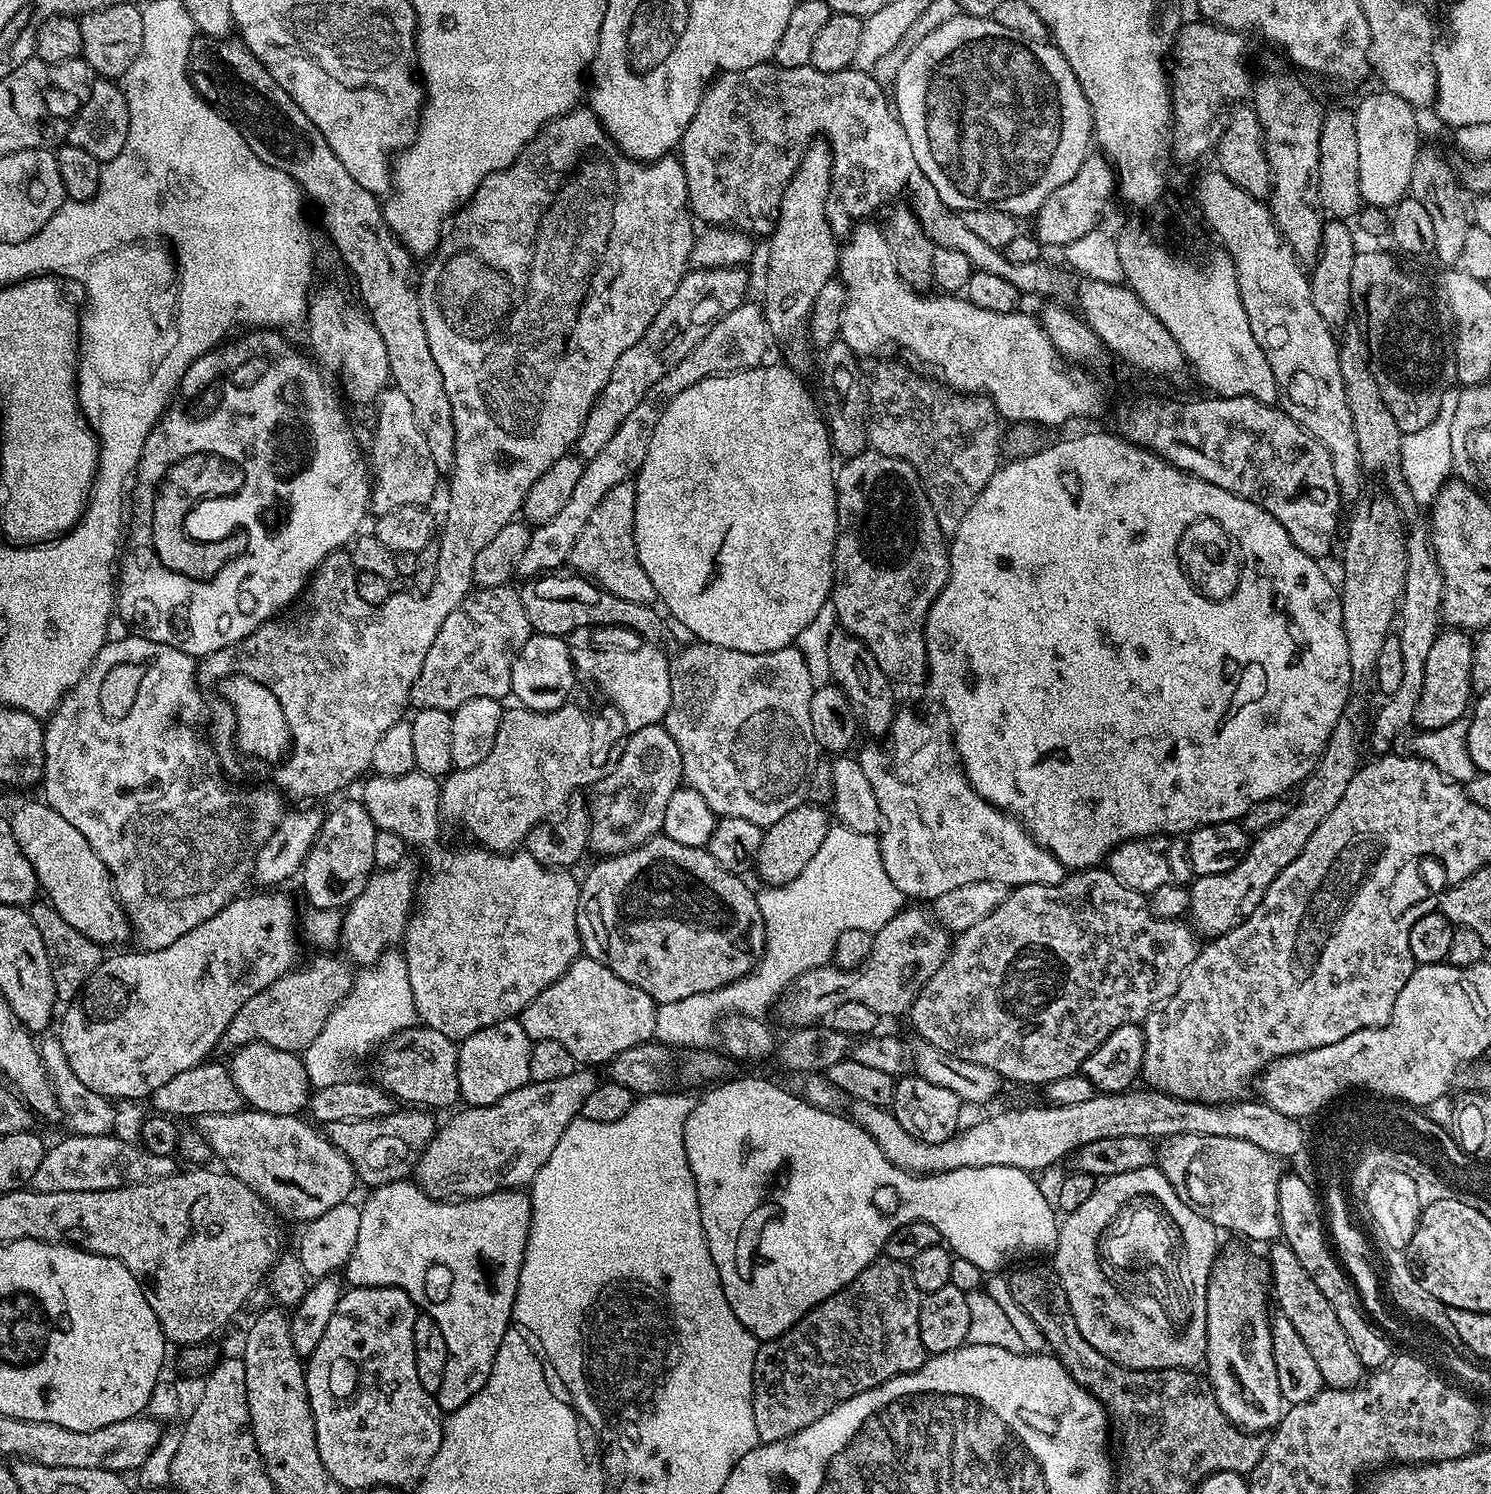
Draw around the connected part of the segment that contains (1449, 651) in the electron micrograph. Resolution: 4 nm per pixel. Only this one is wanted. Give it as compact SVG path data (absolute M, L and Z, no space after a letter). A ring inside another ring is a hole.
M1444 630L1436 637L1434 646L1430 646L1430 654L1426 654L1426 678L1422 678L1422 694L1416 707L1415 727L1420 730L1450 726L1450 722L1464 720L1473 699L1472 691L1472 645L1473 637L1464 630Z

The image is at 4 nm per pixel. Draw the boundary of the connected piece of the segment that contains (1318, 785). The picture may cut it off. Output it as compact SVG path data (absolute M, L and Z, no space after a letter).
M1349 699L1343 714L1338 718L1334 730L1330 734L1328 744L1324 748L1316 768L1310 773L1303 784L1299 785L1300 797L1289 807L1286 818L1282 822L1274 822L1266 830L1255 833L1249 843L1248 852L1240 859L1238 866L1226 870L1222 874L1196 876L1191 881L1188 893L1190 906L1188 916L1190 923L1197 933L1204 938L1215 938L1234 930L1262 902L1266 890L1270 890L1270 882L1302 854L1302 846L1310 842L1310 834L1326 822L1326 814L1342 802L1342 794L1346 794L1346 786L1350 786L1350 778L1354 778L1357 768L1361 767L1360 760L1360 719L1364 716L1364 708L1356 701Z

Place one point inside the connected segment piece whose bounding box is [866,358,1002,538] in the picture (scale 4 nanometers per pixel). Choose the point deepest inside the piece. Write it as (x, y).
(952, 440)

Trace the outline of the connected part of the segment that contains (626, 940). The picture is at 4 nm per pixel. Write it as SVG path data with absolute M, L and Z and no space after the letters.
M657 834L651 836L644 844L638 845L634 850L623 852L617 856L606 856L595 861L597 864L585 874L584 880L579 881L580 901L578 902L578 934L583 955L589 956L605 964L618 978L630 982L630 986L638 986L638 990L646 990L650 998L657 1005L678 1002L682 998L690 998L694 994L713 992L722 986L732 984L738 978L742 978L756 966L758 954L764 951L764 923L762 922L762 910L758 910L756 892L748 889L748 884L743 875L722 870L714 862L714 858L708 852L707 847L691 848L682 846L682 842L674 842L674 838Z

